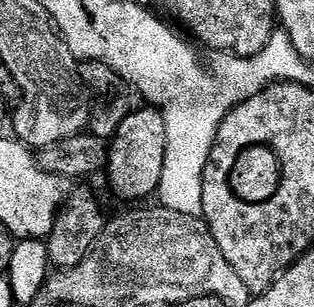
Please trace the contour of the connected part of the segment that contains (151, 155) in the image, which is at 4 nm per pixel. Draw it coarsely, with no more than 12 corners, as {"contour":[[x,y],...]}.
{"contour":[[134,108],[111,138],[109,185],[125,201],[153,197],[167,127]]}

